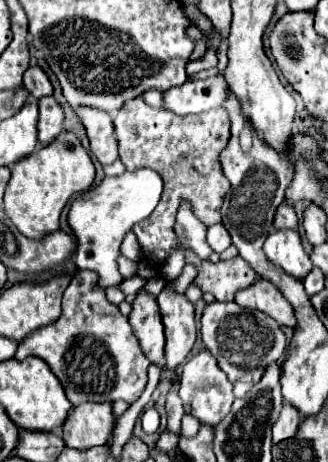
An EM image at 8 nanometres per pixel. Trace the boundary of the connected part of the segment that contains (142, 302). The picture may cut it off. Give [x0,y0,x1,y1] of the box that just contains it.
[130,290,166,368]

